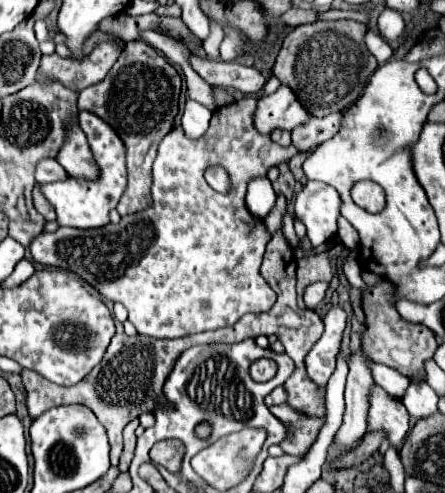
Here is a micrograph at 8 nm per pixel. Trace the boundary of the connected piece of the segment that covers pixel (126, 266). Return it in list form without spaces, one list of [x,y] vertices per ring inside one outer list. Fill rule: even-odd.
[[[241,97],[237,99],[235,103],[231,105],[225,105],[225,107],[219,107],[213,111],[213,117],[211,117],[211,125],[209,125],[209,131],[197,139],[197,141],[191,141],[183,135],[183,129],[181,127],[173,127],[173,131],[169,135],[163,137],[163,141],[159,143],[159,149],[157,149],[157,157],[155,157],[155,163],[153,163],[153,185],[151,185],[151,205],[143,211],[137,211],[133,215],[127,215],[127,217],[121,217],[119,225],[105,225],[105,227],[99,227],[99,229],[75,229],[75,227],[59,227],[57,231],[53,233],[39,233],[31,245],[29,245],[29,251],[33,255],[33,259],[41,265],[49,265],[49,267],[61,267],[61,269],[69,269],[73,273],[77,273],[79,277],[83,277],[89,285],[93,285],[105,299],[111,299],[111,301],[119,301],[125,305],[125,309],[129,311],[129,321],[135,325],[137,333],[141,335],[147,335],[147,337],[153,337],[153,339],[177,339],[177,337],[185,337],[185,335],[193,335],[193,333],[201,333],[201,331],[211,331],[211,329],[221,329],[221,327],[229,327],[233,323],[237,323],[243,315],[247,313],[263,313],[263,311],[269,311],[273,305],[275,305],[275,291],[267,285],[267,281],[261,277],[259,273],[259,267],[261,267],[261,259],[263,259],[263,253],[265,253],[265,245],[269,243],[271,235],[267,233],[265,225],[261,219],[253,217],[247,207],[245,207],[245,189],[247,189],[247,181],[255,179],[255,177],[265,177],[267,171],[271,167],[277,167],[289,159],[293,159],[299,149],[295,145],[289,145],[289,147],[281,147],[277,143],[271,141],[269,135],[263,135],[255,129],[253,125],[253,115],[255,115],[255,105],[257,105],[257,99],[255,97]],[[209,165],[223,165],[231,177],[231,191],[227,195],[221,195],[221,193],[215,193],[207,181],[203,179],[203,173]]]

